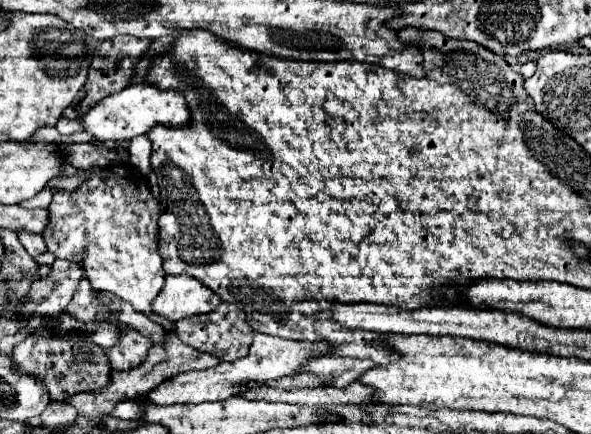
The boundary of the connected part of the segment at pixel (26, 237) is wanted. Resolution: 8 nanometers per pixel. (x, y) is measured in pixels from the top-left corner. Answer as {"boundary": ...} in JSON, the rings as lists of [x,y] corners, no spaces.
{"boundary":[[[18,232],[18,238],[22,242],[22,246],[26,248],[26,252],[36,258],[44,252],[48,252],[48,248],[44,246],[44,238],[42,236],[36,236],[36,234],[24,234],[24,232]]]}

